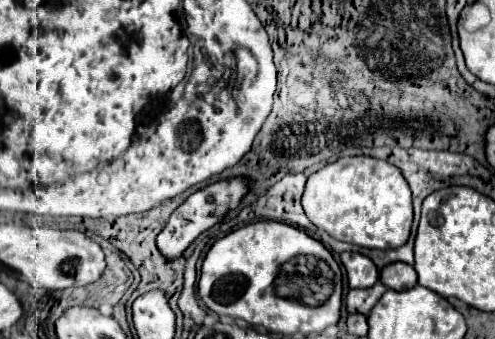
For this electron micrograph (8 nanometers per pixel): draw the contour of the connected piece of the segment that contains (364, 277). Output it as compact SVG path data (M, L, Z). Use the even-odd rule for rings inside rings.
M346 251L346 253L340 255L340 261L346 267L350 287L366 289L366 287L372 287L378 281L378 269L368 257L364 257L360 253Z

